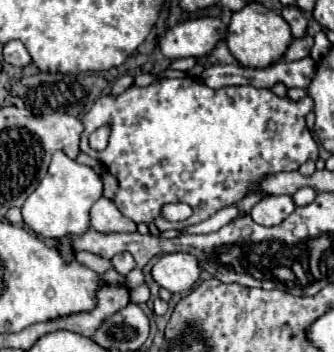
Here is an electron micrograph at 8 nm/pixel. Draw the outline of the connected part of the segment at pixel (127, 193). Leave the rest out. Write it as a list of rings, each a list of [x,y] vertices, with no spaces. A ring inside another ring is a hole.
[[[184,77],[184,79],[162,79],[162,81],[156,81],[156,83],[152,83],[152,85],[148,85],[148,87],[130,87],[130,89],[126,89],[122,95],[118,95],[118,97],[100,97],[94,105],[92,105],[92,109],[82,117],[82,123],[84,123],[84,133],[82,133],[82,139],[80,139],[80,151],[84,151],[84,153],[88,153],[90,157],[94,157],[94,159],[98,159],[106,169],[108,169],[108,173],[112,173],[116,179],[120,177],[120,185],[118,185],[118,189],[120,189],[120,193],[116,193],[116,197],[114,197],[114,203],[116,203],[116,207],[120,209],[120,213],[122,215],[126,215],[128,219],[132,219],[134,223],[150,223],[150,221],[154,221],[154,225],[160,229],[160,231],[168,231],[168,229],[184,229],[184,227],[188,227],[188,225],[196,225],[196,223],[200,223],[200,221],[204,221],[204,219],[208,219],[208,217],[212,217],[218,209],[222,209],[222,207],[228,207],[228,205],[232,205],[232,203],[236,203],[236,201],[240,201],[242,197],[246,197],[248,195],[248,177],[252,177],[252,181],[256,181],[256,177],[262,177],[264,173],[278,173],[278,171],[294,171],[294,169],[298,169],[304,161],[308,161],[308,159],[312,159],[312,161],[316,161],[318,159],[318,143],[314,141],[314,137],[310,135],[310,131],[308,131],[308,127],[306,127],[306,121],[304,121],[304,117],[306,117],[306,113],[310,111],[314,107],[314,101],[312,101],[312,97],[304,97],[304,99],[300,99],[300,101],[292,101],[292,99],[288,99],[288,97],[276,97],[270,89],[256,89],[256,87],[252,87],[252,85],[236,85],[236,87],[222,87],[222,89],[210,89],[210,87],[206,87],[202,81],[198,81],[198,79],[190,79],[190,77]],[[104,123],[112,123],[112,133],[110,133],[110,141],[108,141],[108,147],[104,149],[104,151],[94,151],[94,149],[90,149],[90,145],[88,145],[88,135],[92,133],[92,131],[96,131],[100,125],[104,125]],[[178,201],[182,201],[182,203],[188,203],[190,207],[192,207],[192,215],[186,219],[186,221],[182,221],[182,223],[170,223],[170,221],[166,221],[166,219],[162,219],[160,217],[160,209],[162,209],[162,205],[166,205],[166,203],[178,203]]]

